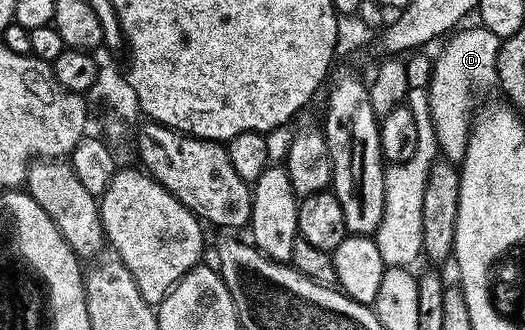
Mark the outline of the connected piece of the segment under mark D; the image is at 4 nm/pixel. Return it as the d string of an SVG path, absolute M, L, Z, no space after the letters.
M481 26L475 28L459 29L455 31L448 39L442 52L439 54L433 68L430 78L430 90L428 92L428 108L430 110L430 118L434 126L433 135L438 143L441 155L453 163L459 163L467 150L467 140L470 138L470 128L474 119L474 88L482 87L488 84L495 85L497 83L497 66L499 48L501 46L501 38L496 36L494 32L488 31Z

